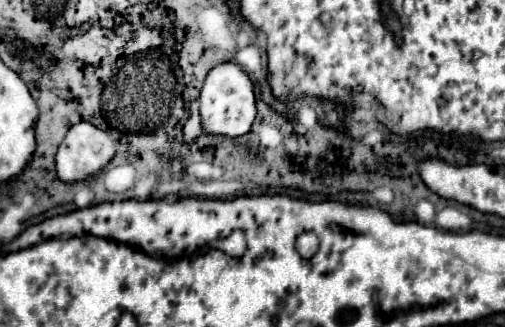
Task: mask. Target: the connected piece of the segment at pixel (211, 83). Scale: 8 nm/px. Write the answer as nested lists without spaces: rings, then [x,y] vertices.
[[[224,61],[224,63],[212,67],[210,73],[206,75],[206,81],[204,81],[204,87],[200,93],[200,115],[202,115],[206,133],[230,135],[230,137],[248,133],[256,119],[254,83],[250,81],[248,73],[232,61]]]

